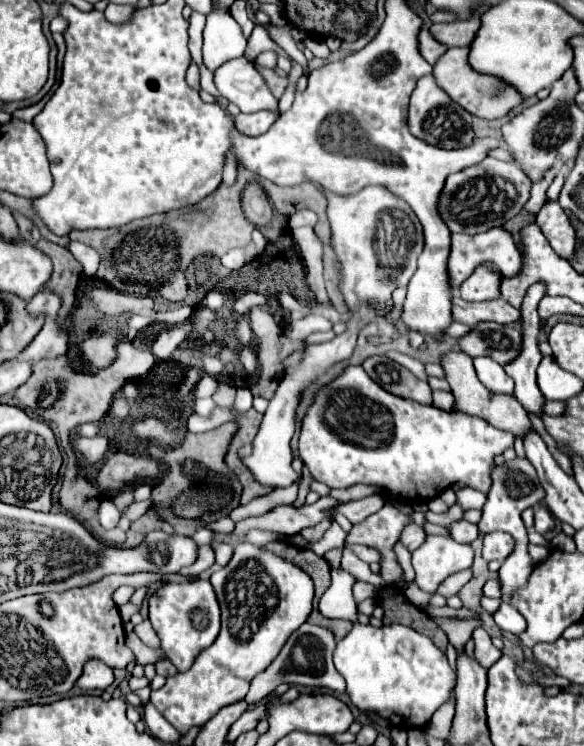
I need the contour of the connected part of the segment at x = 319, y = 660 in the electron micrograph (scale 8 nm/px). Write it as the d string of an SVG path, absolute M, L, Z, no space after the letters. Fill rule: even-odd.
M305 622L289 636L287 644L279 652L279 656L273 660L273 664L251 682L251 688L249 688L249 694L245 696L245 702L249 706L261 702L265 696L273 694L275 686L279 686L283 682L285 684L299 684L299 686L319 686L319 688L331 688L335 692L345 692L345 680L341 678L341 674L337 674L337 670L333 666L335 644L337 644L337 640L333 640L331 630L325 630L323 626L313 626L313 624Z

